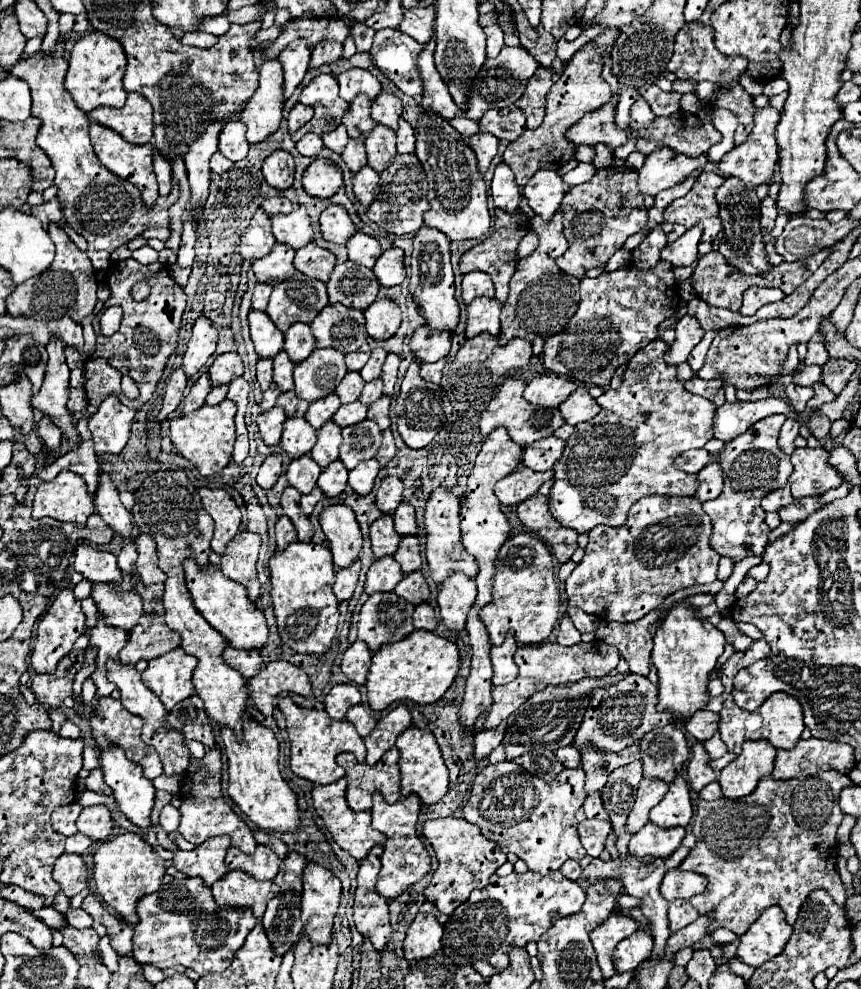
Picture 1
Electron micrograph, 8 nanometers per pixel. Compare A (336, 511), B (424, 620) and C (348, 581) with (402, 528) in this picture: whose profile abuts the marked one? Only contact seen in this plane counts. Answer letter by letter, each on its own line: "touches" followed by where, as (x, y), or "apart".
A: apart
B: apart
C: apart

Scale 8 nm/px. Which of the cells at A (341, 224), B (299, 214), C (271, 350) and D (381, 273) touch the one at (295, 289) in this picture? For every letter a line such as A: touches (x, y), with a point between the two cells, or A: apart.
A: apart
B: apart
C: touches (273, 322)
D: apart

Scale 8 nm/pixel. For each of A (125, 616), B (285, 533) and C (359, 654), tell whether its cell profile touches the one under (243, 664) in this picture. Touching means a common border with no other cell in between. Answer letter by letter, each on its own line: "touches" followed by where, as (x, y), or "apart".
A: apart
B: apart
C: apart

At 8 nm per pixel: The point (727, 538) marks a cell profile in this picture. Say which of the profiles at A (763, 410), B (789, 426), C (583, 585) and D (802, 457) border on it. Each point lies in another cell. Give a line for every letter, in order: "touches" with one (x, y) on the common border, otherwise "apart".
A: touches (754, 423)
B: touches (778, 440)
C: touches (711, 532)
D: touches (792, 468)

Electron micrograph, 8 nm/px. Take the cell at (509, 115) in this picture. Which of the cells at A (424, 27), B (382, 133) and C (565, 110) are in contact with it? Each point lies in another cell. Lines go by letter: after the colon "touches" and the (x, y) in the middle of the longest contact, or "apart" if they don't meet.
A: apart
B: apart
C: touches (519, 136)

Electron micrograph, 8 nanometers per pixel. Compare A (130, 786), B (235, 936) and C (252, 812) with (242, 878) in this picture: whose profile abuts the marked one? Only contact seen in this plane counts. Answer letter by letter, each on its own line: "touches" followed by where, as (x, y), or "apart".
A: apart
B: touches (231, 906)
C: apart

